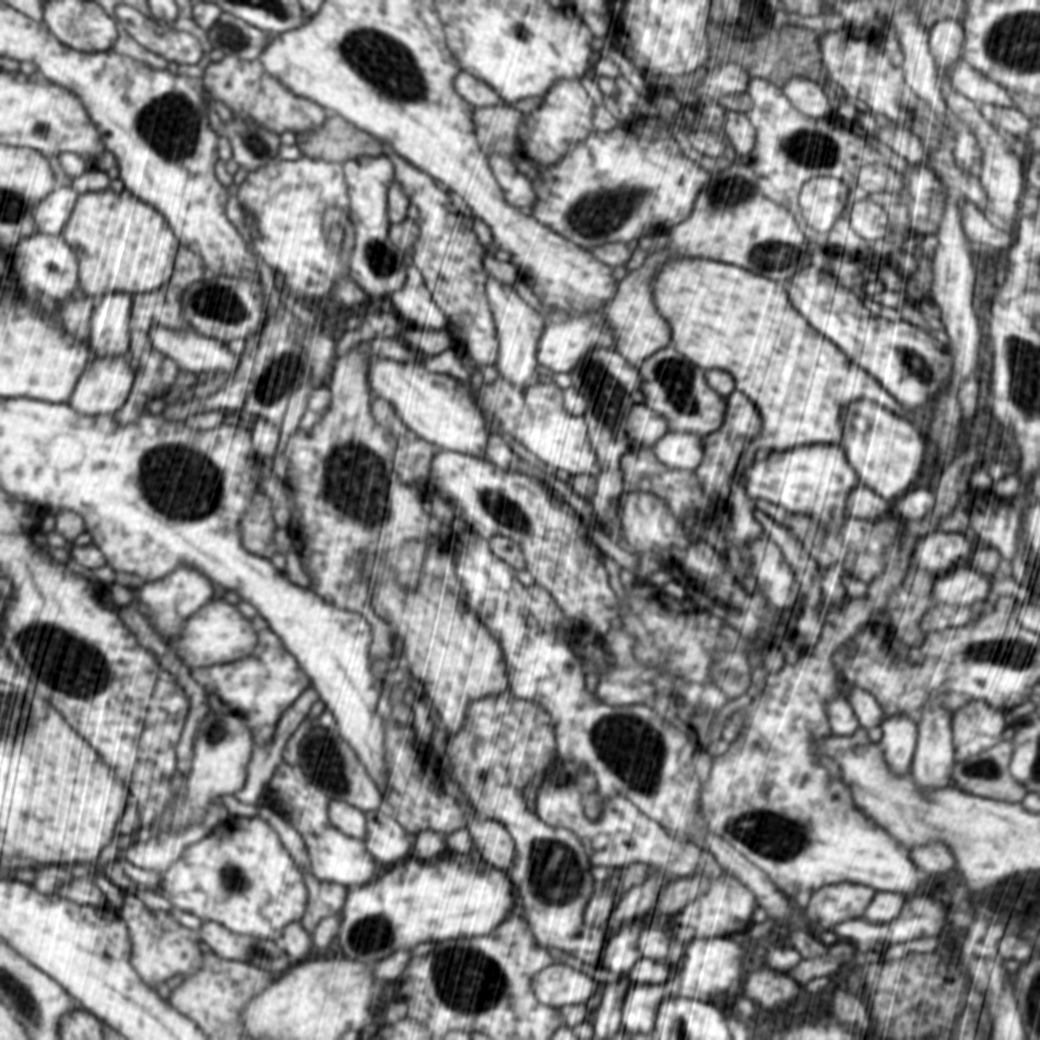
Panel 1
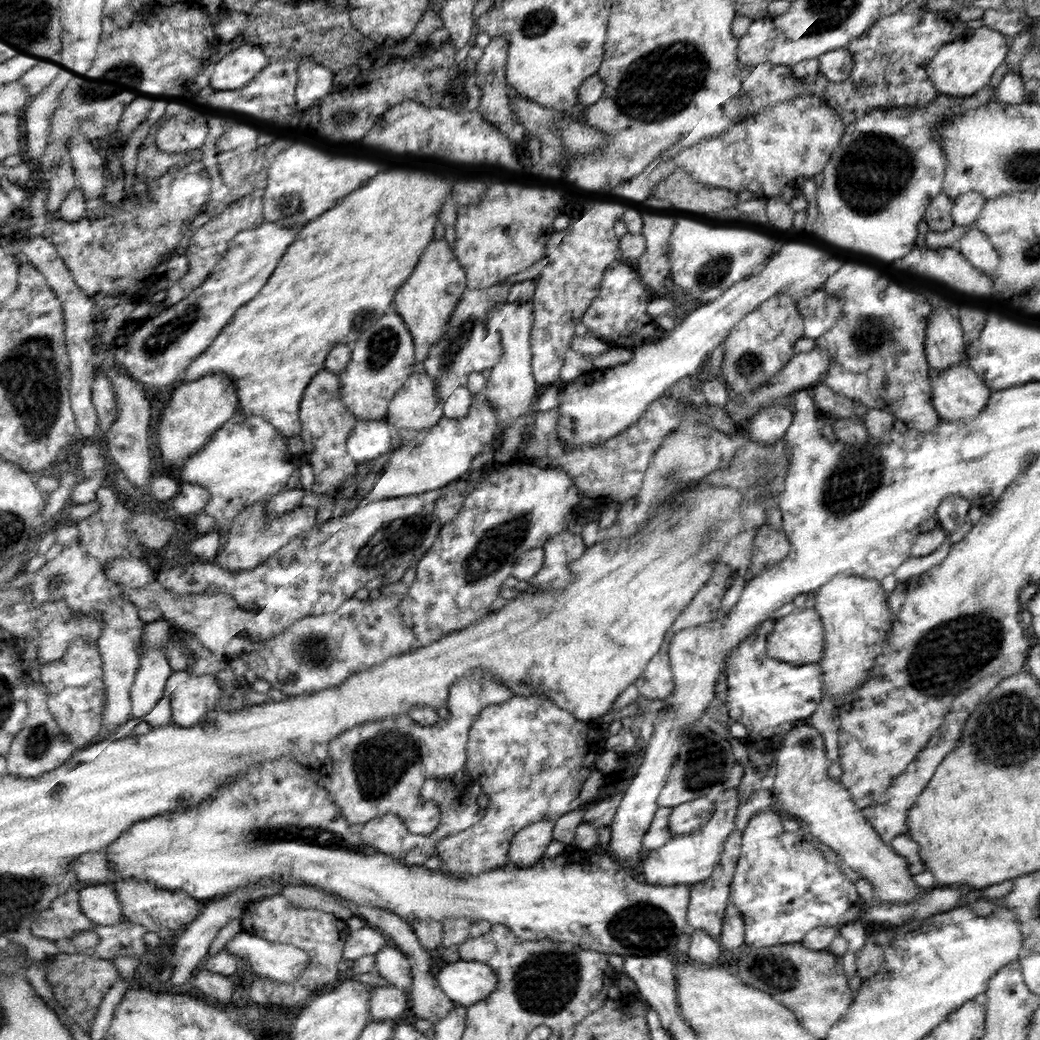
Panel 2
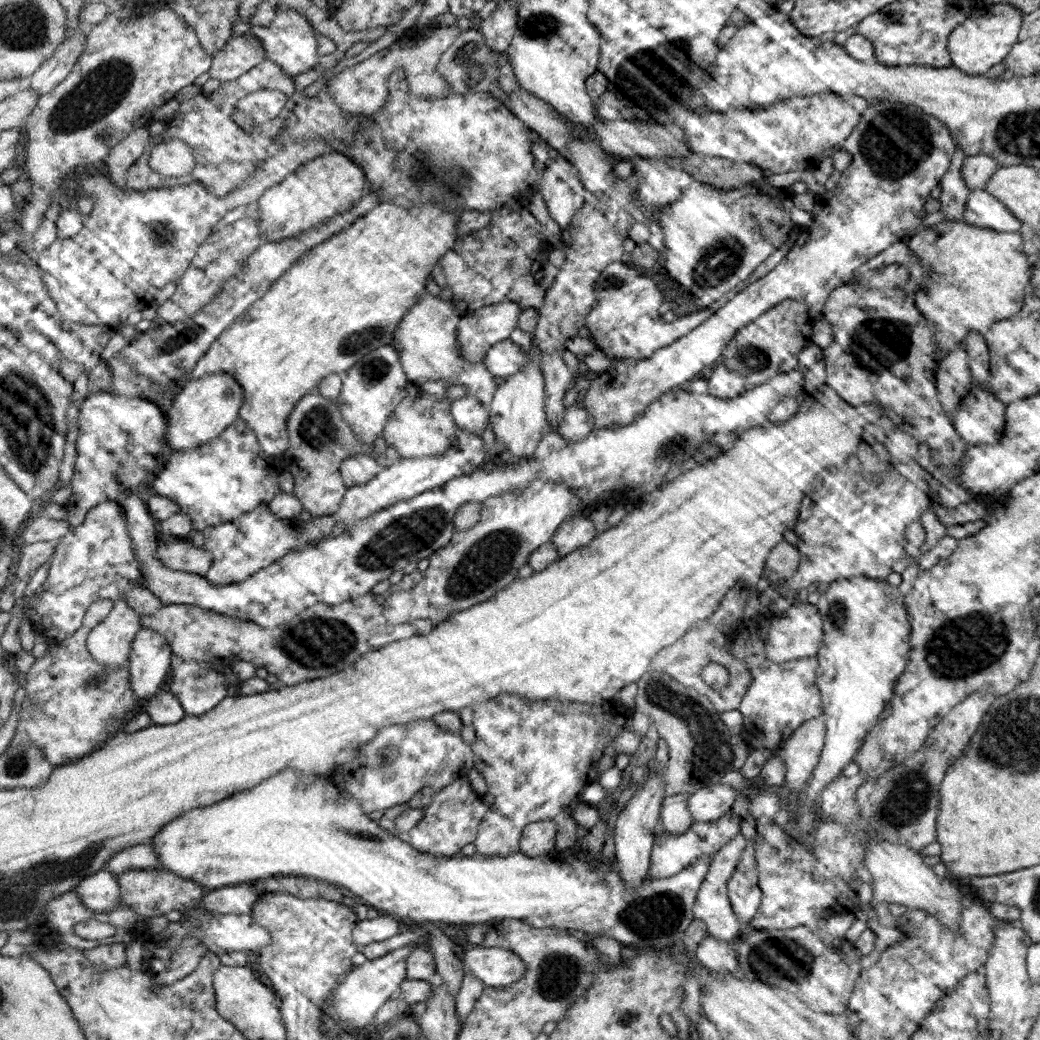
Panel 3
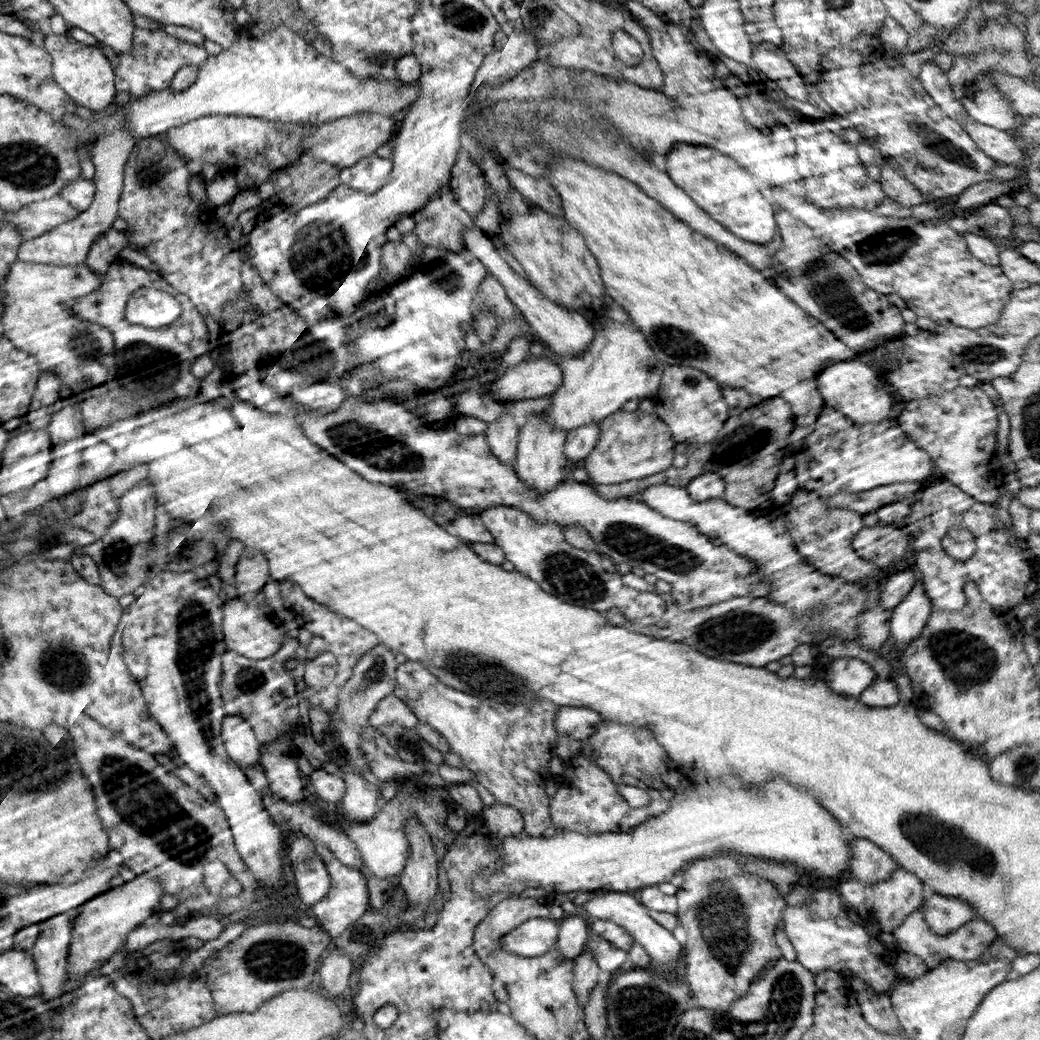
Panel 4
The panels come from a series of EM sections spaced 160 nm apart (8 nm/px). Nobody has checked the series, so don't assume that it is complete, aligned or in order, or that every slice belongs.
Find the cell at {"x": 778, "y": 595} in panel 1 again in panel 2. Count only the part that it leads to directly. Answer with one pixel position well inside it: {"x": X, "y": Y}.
{"x": 250, "y": 540}

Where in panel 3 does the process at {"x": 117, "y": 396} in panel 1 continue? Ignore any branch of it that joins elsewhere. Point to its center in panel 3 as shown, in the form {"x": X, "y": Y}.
{"x": 978, "y": 418}

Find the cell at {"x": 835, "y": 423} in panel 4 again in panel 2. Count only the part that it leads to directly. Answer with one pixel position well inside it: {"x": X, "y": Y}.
{"x": 245, "y": 462}

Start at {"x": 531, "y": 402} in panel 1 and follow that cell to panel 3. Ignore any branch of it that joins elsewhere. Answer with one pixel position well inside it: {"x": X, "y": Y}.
{"x": 406, "y": 478}

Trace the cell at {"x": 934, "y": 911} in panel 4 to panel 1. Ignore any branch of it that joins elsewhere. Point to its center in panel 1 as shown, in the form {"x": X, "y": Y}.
{"x": 885, "y": 907}

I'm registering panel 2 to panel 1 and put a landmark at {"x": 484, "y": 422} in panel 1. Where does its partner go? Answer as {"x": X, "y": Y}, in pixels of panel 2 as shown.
{"x": 539, "y": 427}

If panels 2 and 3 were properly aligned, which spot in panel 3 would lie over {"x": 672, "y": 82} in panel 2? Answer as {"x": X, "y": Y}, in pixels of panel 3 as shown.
{"x": 664, "y": 83}

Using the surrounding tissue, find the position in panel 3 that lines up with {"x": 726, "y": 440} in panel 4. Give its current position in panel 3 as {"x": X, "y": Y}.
{"x": 346, "y": 430}

